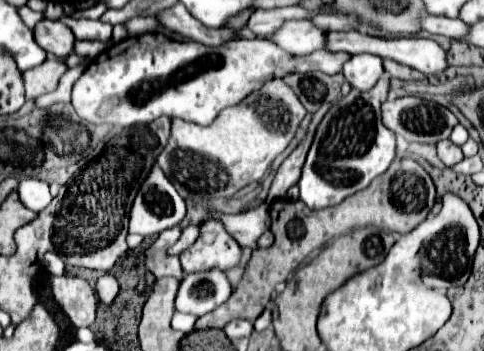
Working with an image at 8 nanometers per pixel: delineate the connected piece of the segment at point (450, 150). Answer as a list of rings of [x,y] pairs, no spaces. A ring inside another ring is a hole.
[[[441,140],[437,144],[437,154],[445,166],[455,166],[463,160],[463,152],[459,146],[455,146],[451,140]]]

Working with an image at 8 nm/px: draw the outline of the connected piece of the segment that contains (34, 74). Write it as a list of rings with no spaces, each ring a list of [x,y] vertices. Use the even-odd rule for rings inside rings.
[[[45,60],[43,64],[23,72],[25,82],[25,98],[37,100],[39,96],[53,92],[57,88],[59,78],[65,74],[67,66],[63,60]]]

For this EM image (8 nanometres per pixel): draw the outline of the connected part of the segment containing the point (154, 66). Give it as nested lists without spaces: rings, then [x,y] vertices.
[[[163,34],[129,36],[91,60],[89,68],[73,86],[73,108],[91,124],[129,128],[149,124],[159,116],[181,118],[207,126],[227,106],[235,106],[267,80],[291,72],[341,72],[347,52],[319,50],[309,56],[291,56],[269,40],[233,40],[227,46],[205,46],[199,42],[177,42]]]

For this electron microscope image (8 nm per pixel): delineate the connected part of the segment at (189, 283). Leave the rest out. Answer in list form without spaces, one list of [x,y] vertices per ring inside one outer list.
[[[219,270],[189,274],[183,278],[175,308],[179,312],[189,312],[195,316],[205,316],[221,306],[231,296],[231,286],[227,276]]]

